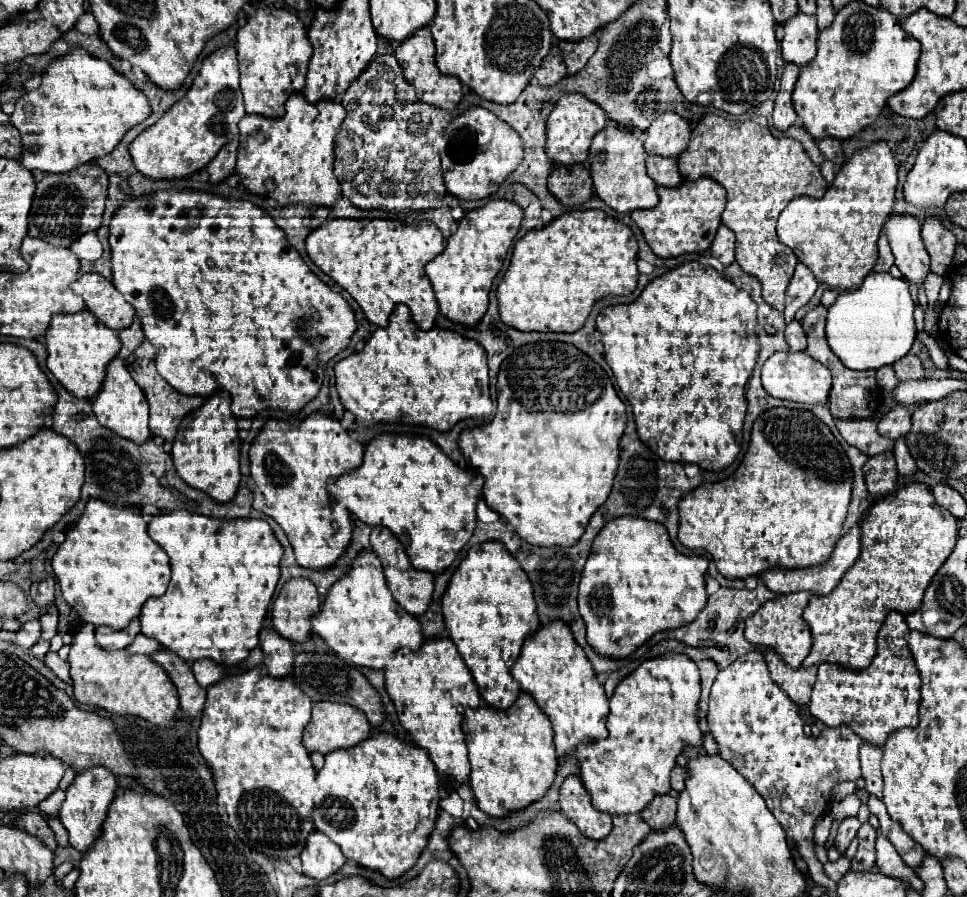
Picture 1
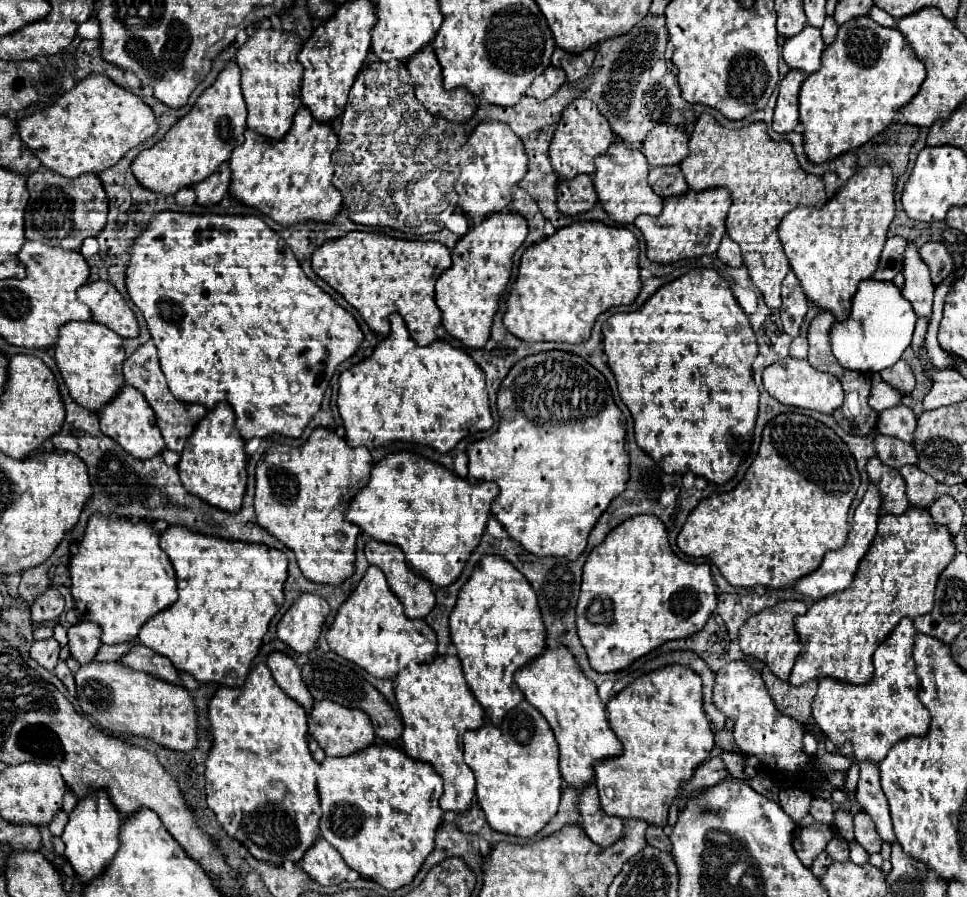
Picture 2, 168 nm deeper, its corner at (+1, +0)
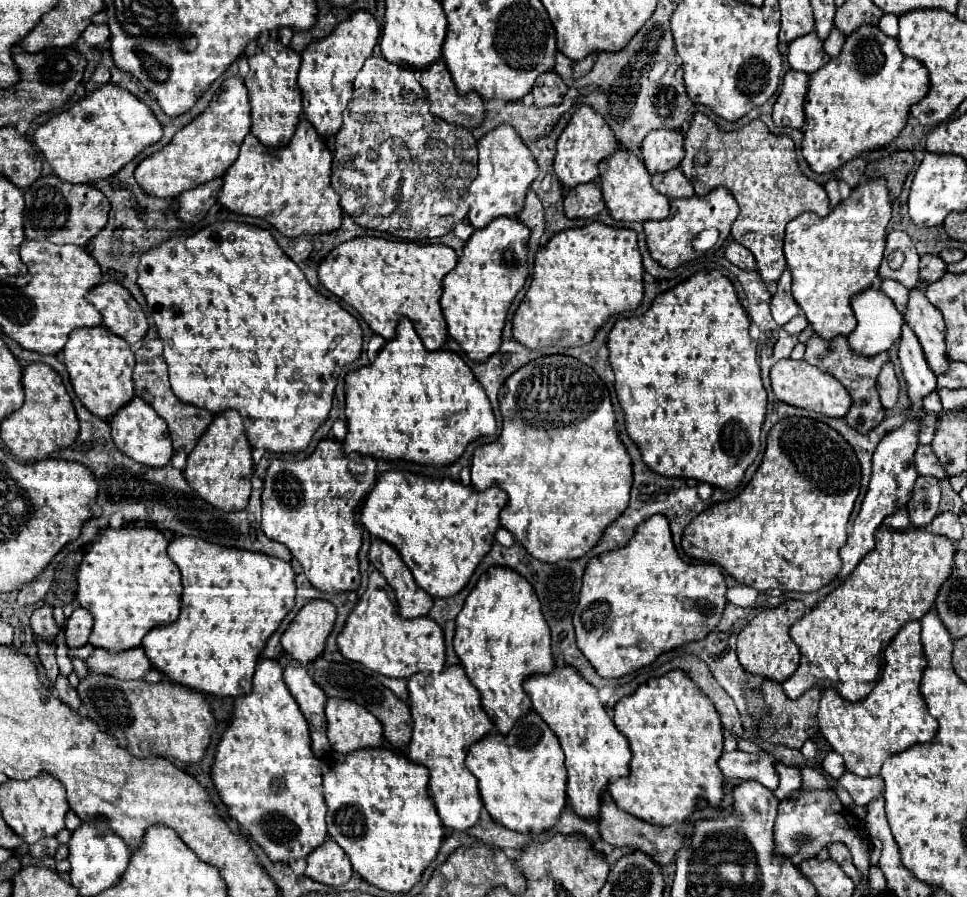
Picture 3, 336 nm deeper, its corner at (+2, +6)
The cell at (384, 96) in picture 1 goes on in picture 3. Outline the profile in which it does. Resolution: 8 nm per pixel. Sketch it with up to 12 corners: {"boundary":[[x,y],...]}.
{"boundary":[[370,57],[332,187],[360,227],[420,241],[470,210],[477,140],[414,69]]}

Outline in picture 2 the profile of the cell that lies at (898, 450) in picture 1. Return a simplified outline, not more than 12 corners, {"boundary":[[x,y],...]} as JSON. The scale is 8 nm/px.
{"boundary":[[913,465],[901,467],[909,505],[929,509],[937,481]]}

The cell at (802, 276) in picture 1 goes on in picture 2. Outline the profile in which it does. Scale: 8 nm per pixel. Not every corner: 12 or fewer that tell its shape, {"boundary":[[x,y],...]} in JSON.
{"boundary":[[793,271],[783,279],[781,321],[797,337],[809,303]]}

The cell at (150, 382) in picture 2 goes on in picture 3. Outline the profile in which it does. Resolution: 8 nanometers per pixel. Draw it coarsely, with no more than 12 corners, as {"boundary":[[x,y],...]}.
{"boundary":[[160,339],[136,351],[134,393],[168,423],[190,453],[212,413],[170,389]]}

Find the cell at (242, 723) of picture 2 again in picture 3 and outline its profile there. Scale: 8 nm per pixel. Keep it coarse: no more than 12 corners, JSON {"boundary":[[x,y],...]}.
{"boundary":[[278,661],[234,699],[210,777],[270,861],[328,837]]}

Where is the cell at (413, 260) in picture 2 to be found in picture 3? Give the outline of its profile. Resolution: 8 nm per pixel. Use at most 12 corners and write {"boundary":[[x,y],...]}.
{"boundary":[[354,237],[320,283],[384,339],[408,317],[428,351],[448,327],[446,245]]}

